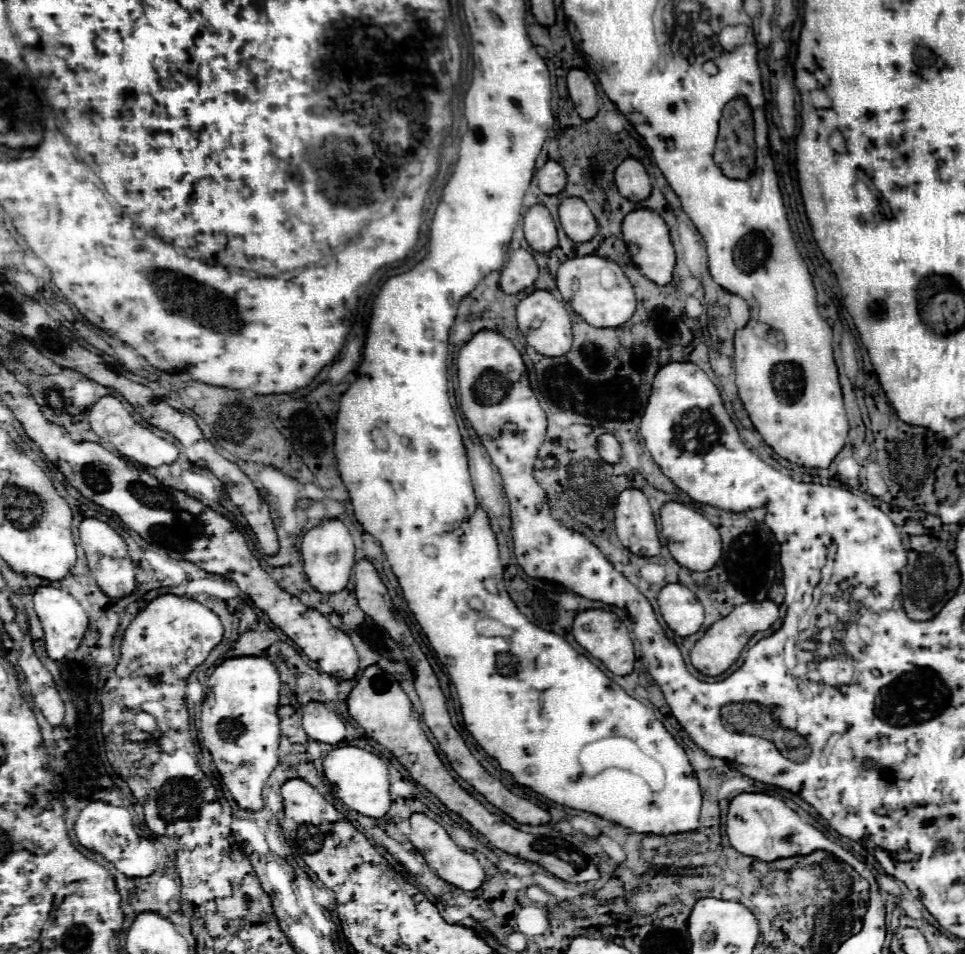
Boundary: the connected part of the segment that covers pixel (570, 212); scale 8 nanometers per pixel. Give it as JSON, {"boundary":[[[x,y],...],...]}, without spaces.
{"boundary":[[[567,197],[559,205],[559,223],[565,235],[577,243],[589,241],[597,233],[597,221],[593,213],[579,197]]]}

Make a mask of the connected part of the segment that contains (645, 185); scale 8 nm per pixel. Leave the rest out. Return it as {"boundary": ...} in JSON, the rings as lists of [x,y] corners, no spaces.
{"boundary":[[[625,159],[615,171],[619,193],[631,203],[645,201],[651,195],[651,181],[645,167],[637,159]]]}

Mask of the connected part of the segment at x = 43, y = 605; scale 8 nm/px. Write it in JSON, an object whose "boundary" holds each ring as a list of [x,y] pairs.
{"boundary":[[[39,587],[35,591],[35,611],[41,619],[43,631],[45,631],[45,641],[49,641],[49,657],[59,661],[63,659],[69,651],[75,651],[81,645],[81,639],[87,631],[87,615],[83,607],[63,589],[55,587]]]}

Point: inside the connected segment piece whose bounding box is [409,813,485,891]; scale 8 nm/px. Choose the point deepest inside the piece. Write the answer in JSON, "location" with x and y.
{"location":[461,869]}

